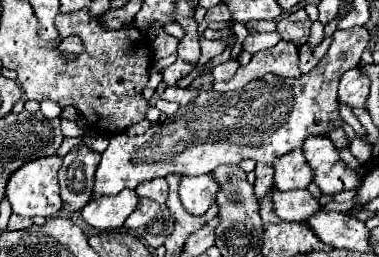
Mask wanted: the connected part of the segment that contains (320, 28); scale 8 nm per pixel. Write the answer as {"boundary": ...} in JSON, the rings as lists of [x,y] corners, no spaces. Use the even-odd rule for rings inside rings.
{"boundary":[[[317,20],[312,23],[310,36],[307,44],[311,49],[314,49],[323,40],[324,40],[324,25]]]}

